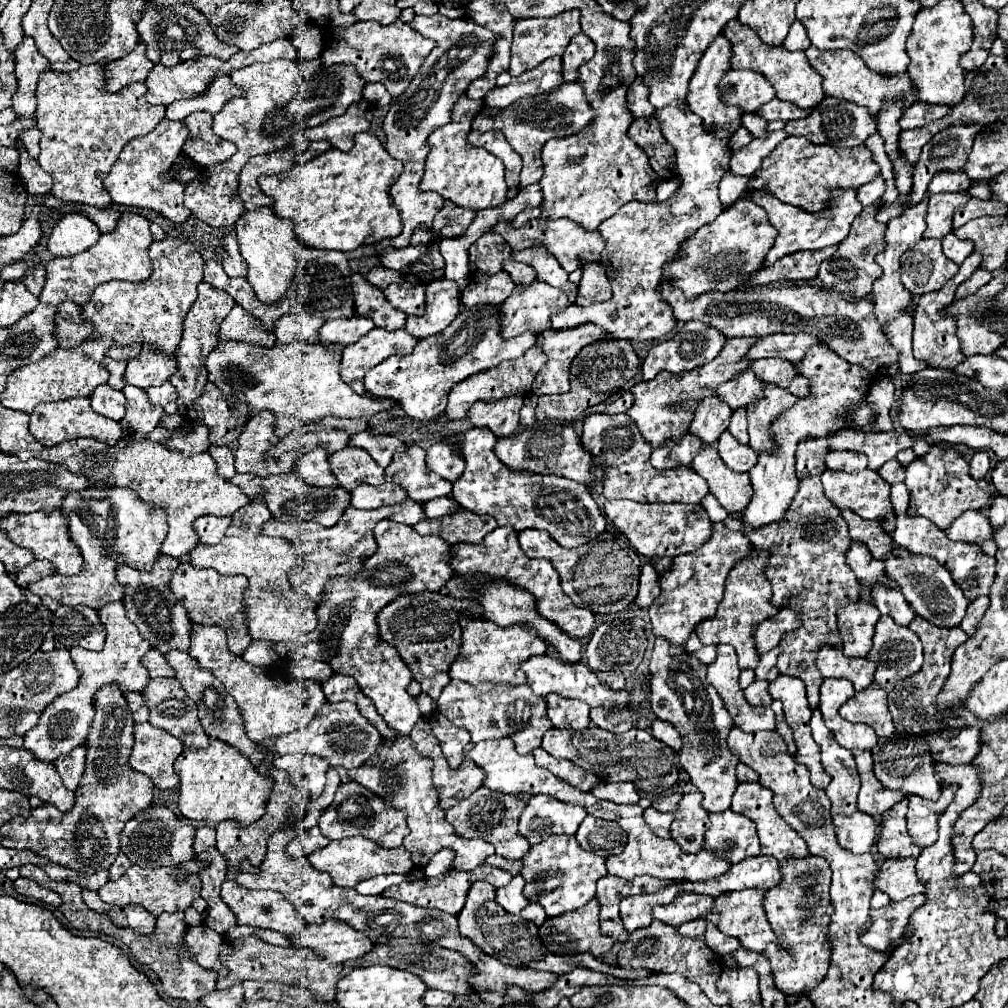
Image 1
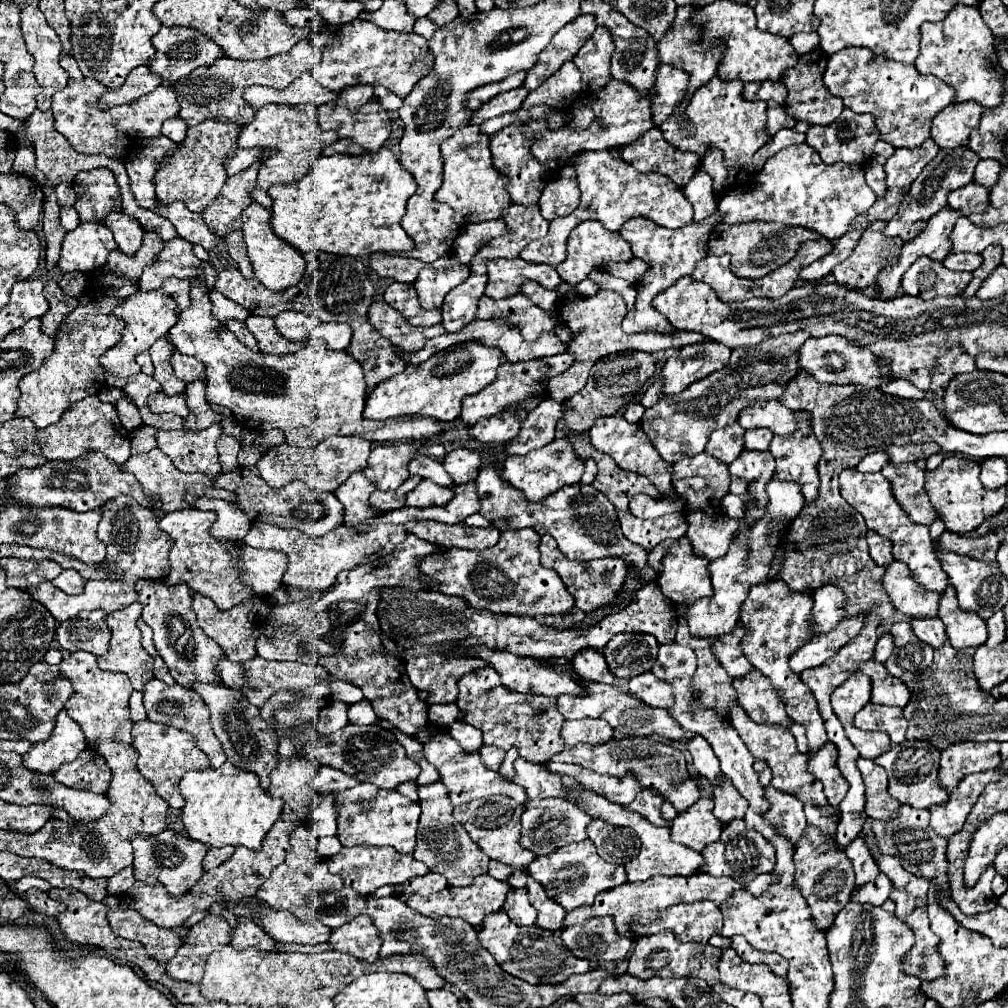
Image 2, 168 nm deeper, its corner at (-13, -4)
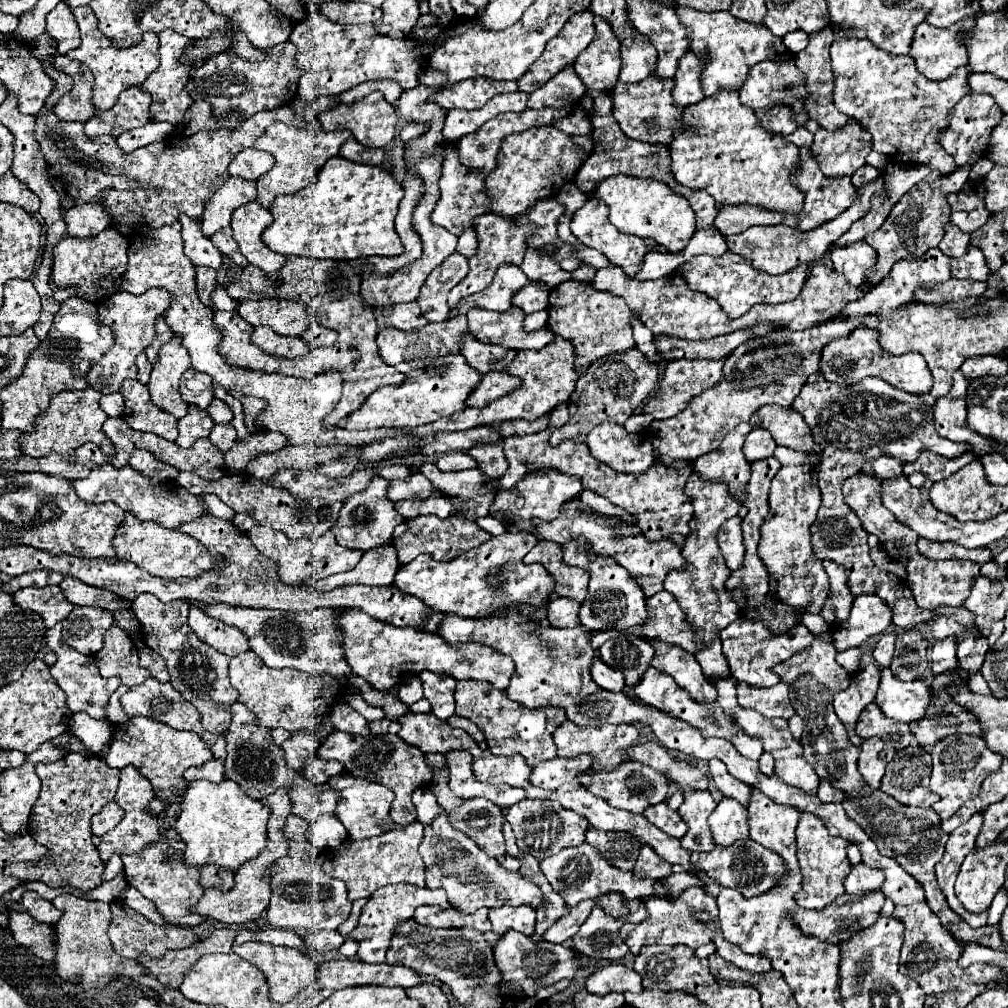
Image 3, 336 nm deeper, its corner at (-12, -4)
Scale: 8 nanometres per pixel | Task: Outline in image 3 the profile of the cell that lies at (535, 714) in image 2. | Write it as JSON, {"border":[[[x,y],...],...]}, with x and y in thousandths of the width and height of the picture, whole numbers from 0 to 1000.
{"border":[[[462,674],[454,676],[452,680],[452,709],[470,715],[480,725],[484,741],[490,749],[516,747],[526,761],[532,761],[534,757],[550,753],[554,749],[548,727],[554,719],[562,715],[562,707],[556,701],[522,703],[516,697],[504,693],[502,686],[494,686],[492,682],[486,682],[486,678]]]}

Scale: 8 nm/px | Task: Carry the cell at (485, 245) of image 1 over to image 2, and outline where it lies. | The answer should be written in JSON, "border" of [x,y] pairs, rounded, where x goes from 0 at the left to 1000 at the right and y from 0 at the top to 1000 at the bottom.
{"border":[[[517,255],[489,257],[483,263],[483,269],[485,269],[485,279],[481,293],[487,297],[503,297],[507,293],[513,293],[521,279],[531,279],[547,289],[551,289],[557,283],[553,269],[547,269],[547,265],[539,263],[527,265],[527,261],[519,261]]]}

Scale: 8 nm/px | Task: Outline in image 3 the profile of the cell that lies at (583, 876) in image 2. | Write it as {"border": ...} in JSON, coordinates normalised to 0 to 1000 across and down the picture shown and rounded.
{"border":[[[577,836],[567,842],[558,842],[556,846],[538,852],[536,862],[542,868],[542,872],[546,874],[546,878],[550,880],[550,884],[554,884],[556,890],[562,894],[563,900],[571,900],[579,892],[591,892],[591,890],[605,886],[605,884],[615,884],[615,886],[619,886],[621,892],[637,892],[637,890],[647,888],[647,878],[649,878],[647,872],[629,874],[625,864],[617,864],[617,862],[607,860],[583,836]]]}

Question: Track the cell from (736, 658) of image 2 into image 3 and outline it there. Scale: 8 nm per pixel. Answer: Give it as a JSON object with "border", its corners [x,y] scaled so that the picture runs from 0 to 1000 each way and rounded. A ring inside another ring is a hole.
{"border":[[[734,612],[714,628],[714,636],[716,636],[716,646],[722,654],[724,668],[726,668],[728,674],[738,676],[746,682],[764,682],[764,680],[774,676],[774,672],[770,668],[766,668],[764,664],[768,660],[780,656],[788,648],[796,646],[798,642],[802,642],[804,636],[806,636],[806,628],[798,620],[792,620],[778,630],[766,630],[754,616],[744,618],[744,614]],[[748,654],[750,654],[750,660],[746,660]]]}

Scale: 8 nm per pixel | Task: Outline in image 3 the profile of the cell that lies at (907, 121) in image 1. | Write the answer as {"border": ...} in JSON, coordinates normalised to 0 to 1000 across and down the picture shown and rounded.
{"border":[[[962,92],[940,114],[940,126],[931,132],[931,142],[937,146],[940,154],[946,156],[948,164],[964,164],[974,156],[974,152],[978,152],[982,130],[992,122],[992,116],[994,116],[994,108],[986,102],[982,94]]]}

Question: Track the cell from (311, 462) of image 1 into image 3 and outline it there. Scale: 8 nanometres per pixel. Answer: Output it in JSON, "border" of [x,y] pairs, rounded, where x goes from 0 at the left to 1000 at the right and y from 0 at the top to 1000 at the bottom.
{"border":[[[371,473],[367,475],[365,483],[357,489],[351,489],[347,491],[343,497],[341,497],[341,503],[337,505],[337,513],[333,517],[333,521],[329,523],[329,529],[333,531],[333,537],[339,541],[339,543],[345,543],[345,545],[369,545],[369,543],[375,543],[375,541],[381,541],[381,539],[387,539],[389,535],[389,527],[395,519],[399,519],[401,515],[395,511],[395,507],[391,505],[389,497],[383,493],[383,483],[385,483],[385,475],[379,475],[379,473]]]}

